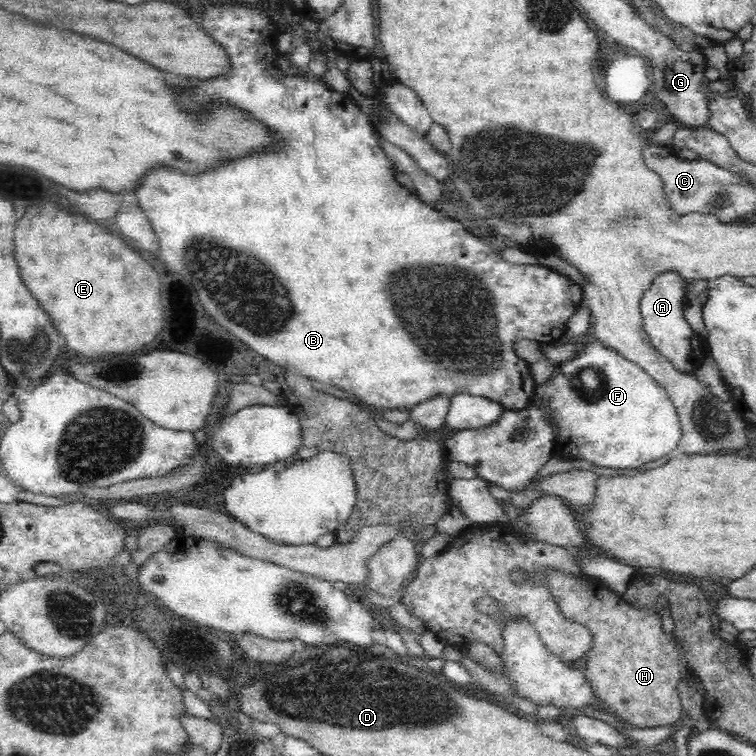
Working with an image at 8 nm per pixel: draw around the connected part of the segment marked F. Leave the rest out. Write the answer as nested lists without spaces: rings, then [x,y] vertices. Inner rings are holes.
[[[593,335],[588,336],[580,344],[578,353],[572,359],[568,359],[561,367],[560,373],[557,376],[550,377],[547,381],[542,384],[537,385],[535,388],[535,395],[533,400],[537,402],[538,406],[541,408],[546,408],[550,412],[550,420],[552,420],[553,427],[555,428],[555,445],[553,450],[553,456],[555,458],[562,458],[565,460],[586,460],[586,462],[591,462],[596,466],[604,466],[604,468],[640,468],[646,462],[654,462],[654,460],[660,460],[664,456],[673,456],[670,454],[672,450],[676,450],[678,446],[678,441],[682,436],[681,424],[679,421],[679,416],[677,415],[677,409],[671,401],[670,395],[660,386],[647,372],[644,372],[643,368],[640,368],[637,364],[626,360],[623,356],[620,356],[614,349],[608,348],[601,344],[598,339],[594,338]],[[584,368],[592,368],[598,375],[598,380],[596,384],[584,384],[580,379],[580,372]]]

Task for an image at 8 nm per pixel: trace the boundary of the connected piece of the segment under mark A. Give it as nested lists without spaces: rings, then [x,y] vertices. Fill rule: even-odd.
[[[673,270],[659,274],[642,295],[640,312],[643,318],[643,329],[648,334],[650,344],[664,358],[667,358],[676,370],[687,373],[693,369],[688,362],[692,358],[692,340],[695,340],[697,335],[683,317],[684,300],[686,300],[685,281],[686,278],[682,278]]]

